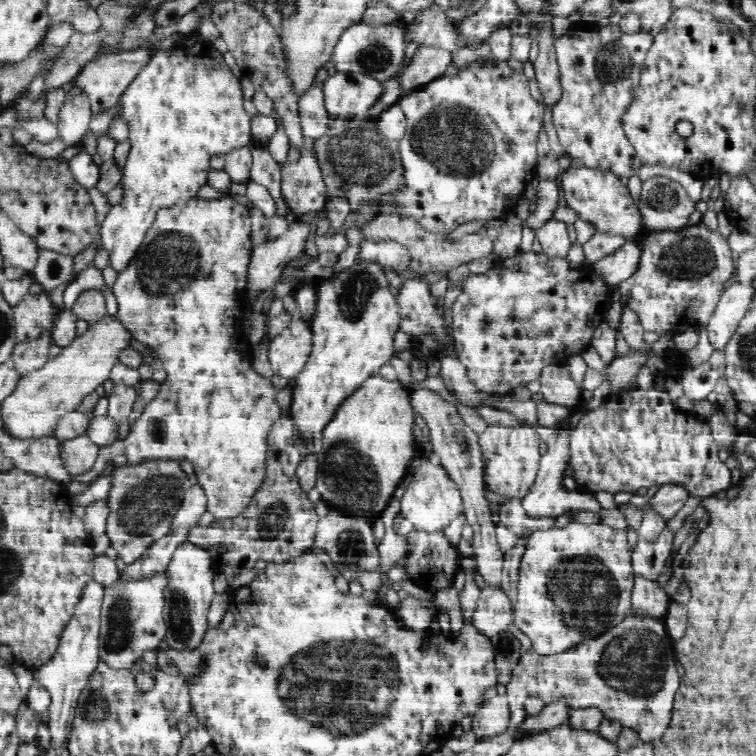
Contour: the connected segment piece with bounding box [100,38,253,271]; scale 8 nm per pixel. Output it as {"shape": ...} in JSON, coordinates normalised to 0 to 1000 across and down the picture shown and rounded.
{"shape":[[[255,53],[251,61],[241,58],[228,65],[204,65],[183,98],[157,124],[152,136],[156,151],[171,175],[172,202],[161,238],[163,259],[159,269],[147,272],[132,303],[132,323],[144,333],[149,354],[161,357],[179,339],[193,307],[208,292],[214,276],[242,271],[255,265],[261,254],[274,243],[276,216],[282,206],[302,205],[307,198],[325,194],[335,180],[332,153],[323,144],[319,102],[312,102],[279,54]]]}

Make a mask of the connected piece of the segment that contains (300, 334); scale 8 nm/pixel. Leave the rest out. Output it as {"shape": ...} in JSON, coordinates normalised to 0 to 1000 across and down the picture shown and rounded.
{"shape":[[[397,421],[362,442],[356,452],[354,475],[365,496],[388,504],[406,480],[414,456],[410,431]]]}

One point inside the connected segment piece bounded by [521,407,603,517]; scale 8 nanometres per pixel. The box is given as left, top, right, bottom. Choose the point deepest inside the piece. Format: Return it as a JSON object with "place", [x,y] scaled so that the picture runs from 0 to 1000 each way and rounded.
{"place":[725,656]}

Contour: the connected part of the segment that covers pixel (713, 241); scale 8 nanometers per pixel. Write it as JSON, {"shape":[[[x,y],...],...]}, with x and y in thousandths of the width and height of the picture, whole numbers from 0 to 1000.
{"shape":[[[930,295],[907,299],[897,306],[862,306],[844,317],[845,344],[841,357],[819,373],[821,401],[837,407],[847,419],[851,437],[868,439],[870,444],[881,444],[881,439],[896,440],[906,429],[931,431],[934,434],[952,398],[960,373],[968,368],[974,354],[974,339],[963,324],[963,313],[937,304]]]}

